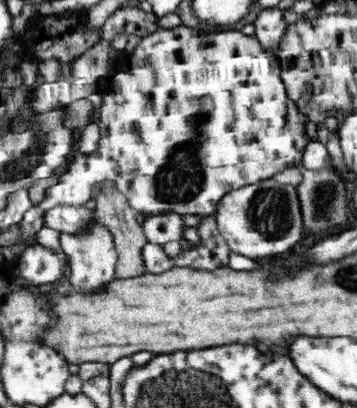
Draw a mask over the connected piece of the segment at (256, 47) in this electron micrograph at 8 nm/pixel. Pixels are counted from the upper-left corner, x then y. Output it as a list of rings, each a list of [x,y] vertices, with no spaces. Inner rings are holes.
[[[180,25],[177,28],[171,28],[171,30],[158,29],[143,37],[135,49],[129,53],[125,68],[115,69],[110,75],[109,89],[102,94],[101,104],[96,110],[98,123],[101,127],[98,149],[84,157],[79,156],[77,152],[68,173],[65,173],[55,186],[48,189],[46,197],[38,205],[34,205],[29,212],[25,213],[24,219],[21,221],[24,226],[22,241],[27,236],[32,239],[33,235],[45,226],[46,214],[55,206],[88,206],[90,204],[89,186],[103,178],[114,179],[115,182],[118,182],[118,187],[126,195],[133,210],[142,212],[146,217],[161,217],[163,214],[173,213],[179,214],[179,216],[193,214],[193,216],[205,218],[217,212],[219,202],[231,191],[272,179],[275,174],[283,172],[285,168],[301,170],[304,166],[303,153],[308,138],[305,129],[306,115],[298,109],[295,101],[288,97],[281,71],[281,59],[278,52],[267,51],[256,37],[245,36],[239,29],[227,32],[205,32]]]

